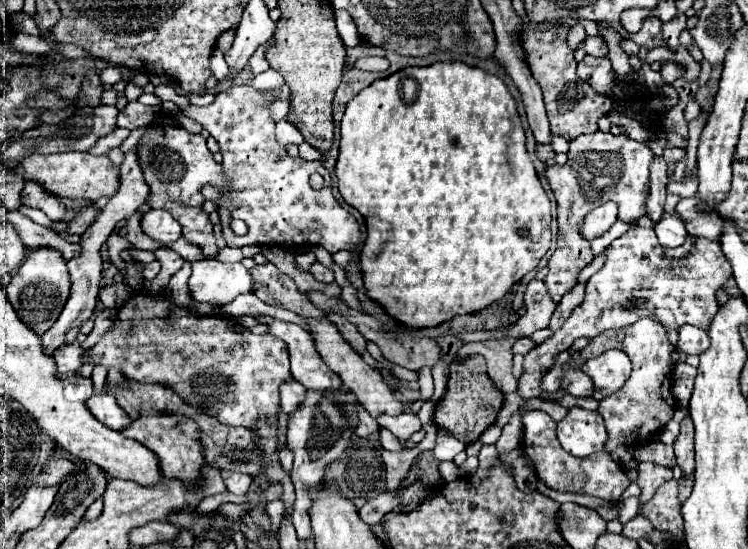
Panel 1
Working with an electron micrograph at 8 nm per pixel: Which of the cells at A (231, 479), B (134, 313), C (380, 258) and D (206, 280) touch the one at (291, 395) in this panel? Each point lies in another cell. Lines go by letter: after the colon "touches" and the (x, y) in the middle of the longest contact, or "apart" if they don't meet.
A: apart
B: touches (279, 392)
C: apart
D: apart

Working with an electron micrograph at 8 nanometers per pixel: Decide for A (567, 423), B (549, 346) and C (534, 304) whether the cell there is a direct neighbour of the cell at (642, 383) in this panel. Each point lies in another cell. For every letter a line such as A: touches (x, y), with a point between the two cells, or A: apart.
A: touches (605, 428)
B: touches (632, 324)
C: apart

